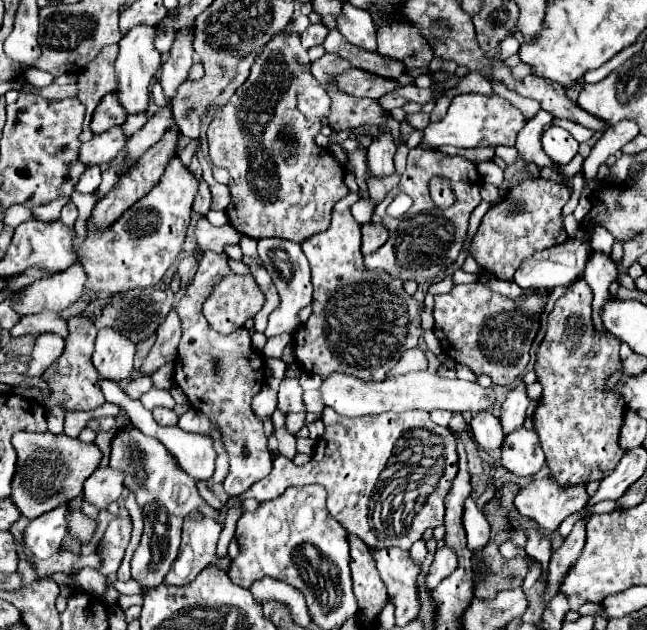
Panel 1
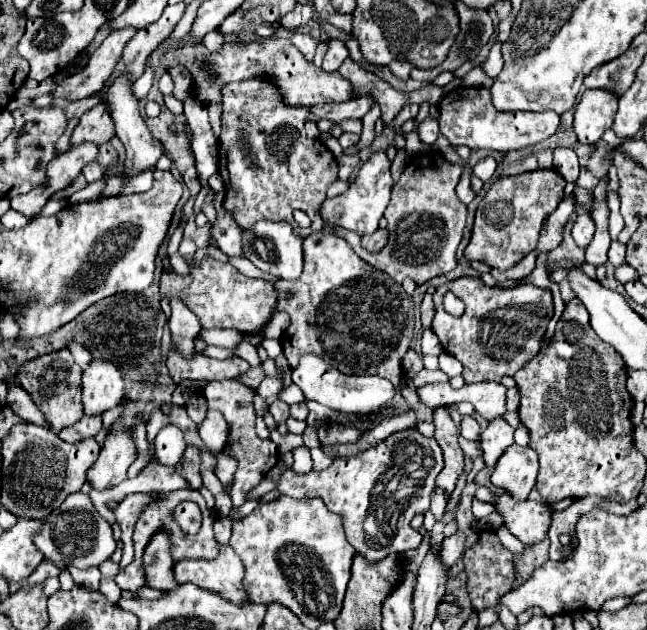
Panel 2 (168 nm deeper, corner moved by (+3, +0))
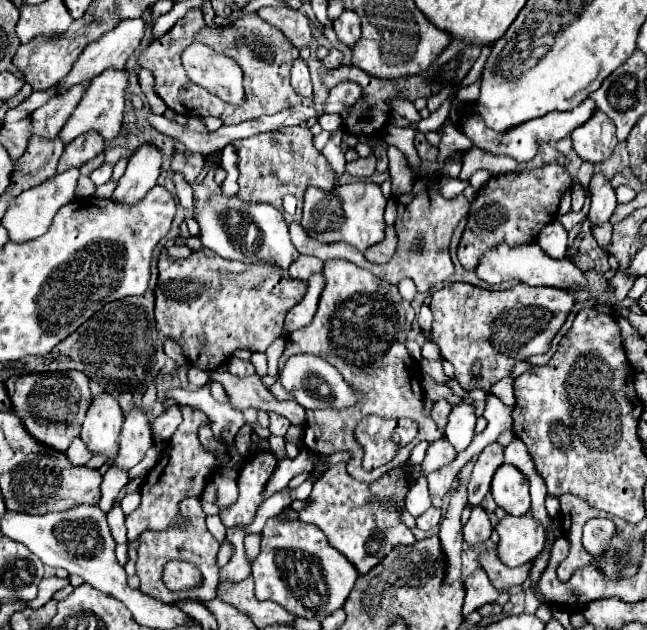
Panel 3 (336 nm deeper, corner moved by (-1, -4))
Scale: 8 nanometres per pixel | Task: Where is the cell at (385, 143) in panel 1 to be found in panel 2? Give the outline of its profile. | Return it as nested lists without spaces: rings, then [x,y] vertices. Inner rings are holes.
[[[384,150],[374,152],[368,162],[358,170],[354,182],[350,184],[350,190],[338,198],[326,198],[326,202],[320,208],[320,216],[324,220],[330,220],[334,224],[340,224],[346,230],[352,230],[356,234],[372,234],[378,230],[378,222],[388,206],[390,190],[392,190],[392,176],[390,176],[390,160]]]

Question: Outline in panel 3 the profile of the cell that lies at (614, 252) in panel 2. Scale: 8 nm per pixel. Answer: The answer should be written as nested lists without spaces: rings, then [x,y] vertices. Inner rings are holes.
[[[610,222],[608,224],[592,224],[590,232],[596,238],[596,242],[604,248],[610,242],[610,236],[612,236],[612,224]]]

